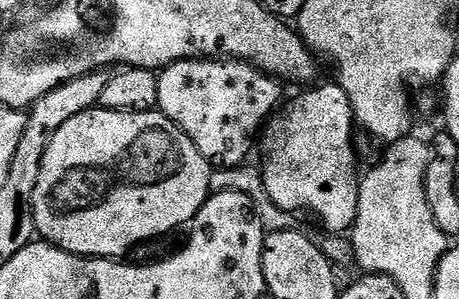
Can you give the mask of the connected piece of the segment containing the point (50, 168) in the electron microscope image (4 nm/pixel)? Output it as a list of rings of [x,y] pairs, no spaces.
[[[89,108],[83,114],[71,118],[71,122],[63,122],[59,130],[51,138],[47,150],[43,154],[43,162],[39,170],[39,182],[35,186],[33,195],[33,217],[35,218],[35,232],[44,243],[54,244],[57,248],[67,250],[76,256],[88,256],[90,258],[125,258],[132,248],[145,244],[148,240],[157,240],[176,228],[184,229],[192,225],[193,219],[199,214],[202,206],[209,201],[211,191],[209,189],[209,176],[211,173],[210,161],[195,150],[195,142],[183,134],[175,122],[168,120],[160,110],[151,112],[116,112],[110,108]]]

